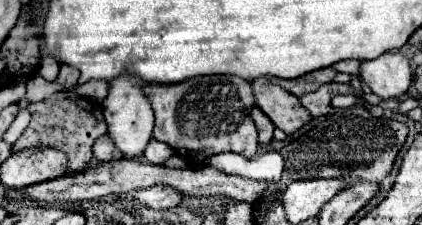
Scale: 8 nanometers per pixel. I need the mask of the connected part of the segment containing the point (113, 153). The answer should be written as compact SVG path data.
M107 133L101 135L101 137L95 141L95 145L93 145L93 153L95 153L95 157L97 157L99 161L105 161L105 163L123 157L123 153L115 147L115 143L111 143L111 137L109 137Z

